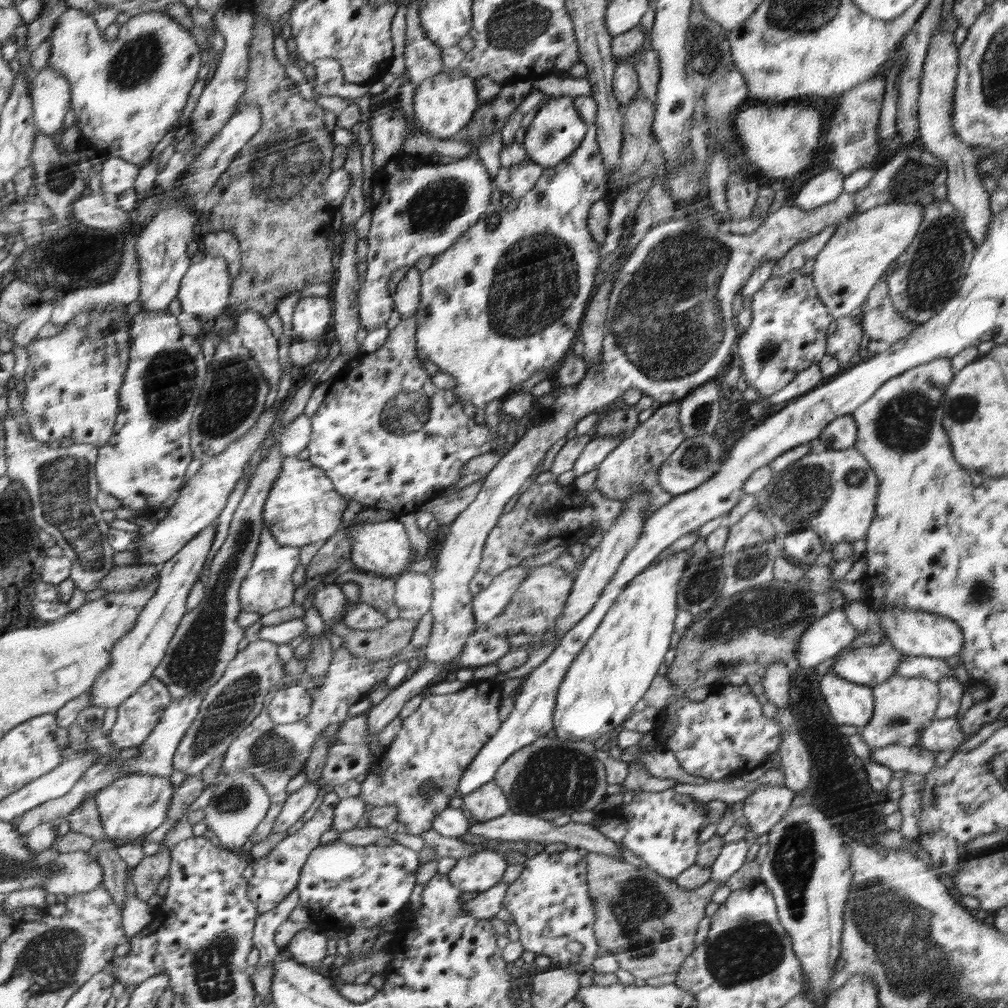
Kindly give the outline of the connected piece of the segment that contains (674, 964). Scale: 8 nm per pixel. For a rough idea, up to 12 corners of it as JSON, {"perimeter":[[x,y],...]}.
{"perimeter":[[588,852],[596,936],[638,983],[680,970],[712,892]]}

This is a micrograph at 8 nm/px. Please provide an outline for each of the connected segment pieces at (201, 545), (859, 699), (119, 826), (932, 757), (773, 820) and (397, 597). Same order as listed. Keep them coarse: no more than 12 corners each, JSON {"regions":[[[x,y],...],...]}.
{"regions":[[[220,528],[164,566],[159,594],[96,680],[94,705],[120,708],[163,664]],[[829,671],[820,690],[834,722],[860,732],[875,714],[872,687]],[[128,773],[97,796],[107,836],[136,840],[170,818],[171,777]],[[916,746],[871,749],[870,760],[893,771],[926,775],[936,753]],[[758,786],[744,803],[747,827],[763,837],[789,810],[795,792]],[[414,572],[395,579],[398,618],[419,621],[434,600],[431,582]]]}

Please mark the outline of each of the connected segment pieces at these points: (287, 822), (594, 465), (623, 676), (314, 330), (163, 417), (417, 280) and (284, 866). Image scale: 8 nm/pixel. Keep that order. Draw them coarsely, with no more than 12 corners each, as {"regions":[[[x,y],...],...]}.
{"regions":[[[321,785],[292,793],[272,833],[286,832],[318,798]],[[593,438],[571,468],[578,477],[597,469],[622,441]],[[690,549],[618,597],[559,687],[553,736],[626,720],[670,650]],[[300,298],[293,312],[295,339],[314,341],[328,330],[328,298]],[[170,311],[134,317],[102,491],[155,513],[186,486],[211,363]],[[413,266],[396,286],[393,301],[401,320],[416,314],[421,272]],[[326,793],[310,820],[252,863],[261,915],[296,888],[340,800]]]}

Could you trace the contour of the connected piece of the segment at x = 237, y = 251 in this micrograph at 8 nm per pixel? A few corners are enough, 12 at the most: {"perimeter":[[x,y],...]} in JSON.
{"perimeter":[[230,231],[204,236],[202,248],[241,274],[241,239]]}

